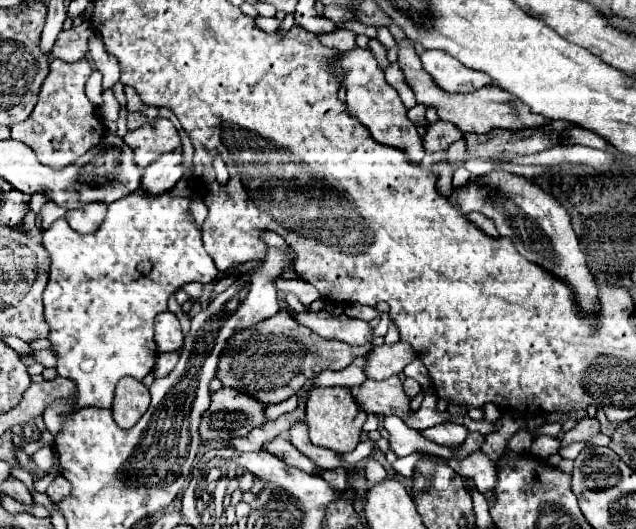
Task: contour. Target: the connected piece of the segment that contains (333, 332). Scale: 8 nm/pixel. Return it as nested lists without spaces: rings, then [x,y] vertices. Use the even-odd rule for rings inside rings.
[[[327,310],[323,312],[299,312],[293,314],[297,322],[311,328],[315,334],[331,340],[341,340],[351,346],[373,346],[373,342],[383,342],[383,336],[375,336],[371,322],[349,318],[345,314],[335,316]]]

